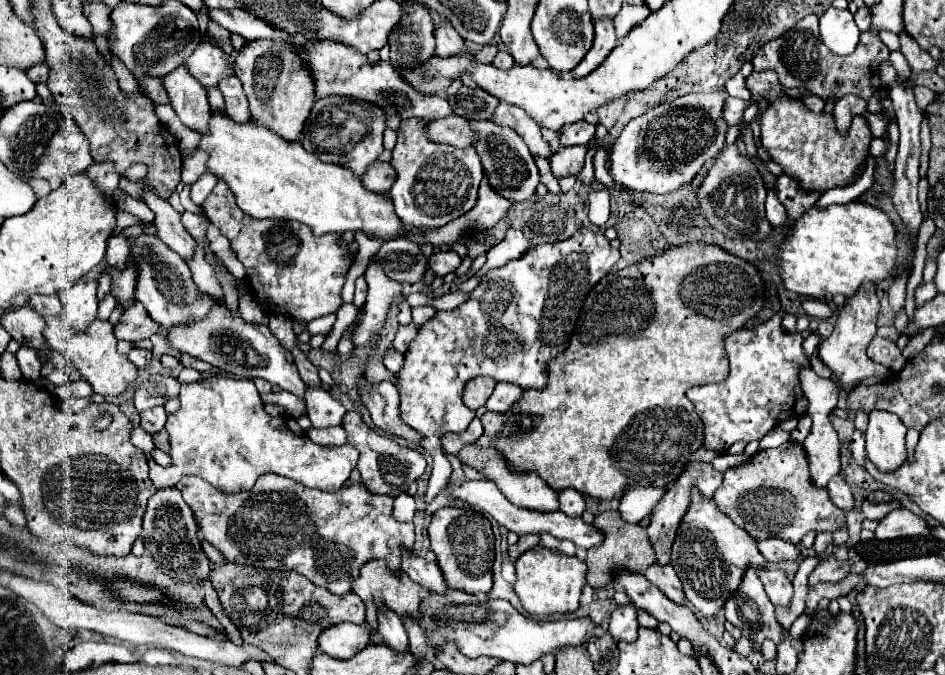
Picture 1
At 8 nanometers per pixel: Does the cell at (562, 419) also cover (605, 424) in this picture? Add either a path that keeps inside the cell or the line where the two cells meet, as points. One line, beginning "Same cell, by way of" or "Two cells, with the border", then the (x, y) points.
Same cell, by way of (585, 427)

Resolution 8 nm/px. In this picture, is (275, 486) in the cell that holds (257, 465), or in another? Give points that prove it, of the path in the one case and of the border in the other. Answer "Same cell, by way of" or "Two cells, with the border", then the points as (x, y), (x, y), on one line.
Two cells, with the border (230, 494), (249, 491), (256, 484), (258, 477), (268, 473), (289, 477), (306, 487), (315, 489)

